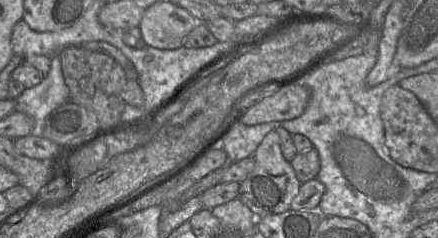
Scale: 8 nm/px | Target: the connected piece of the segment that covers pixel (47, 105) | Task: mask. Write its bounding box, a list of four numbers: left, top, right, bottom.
[16,56,70,136]

